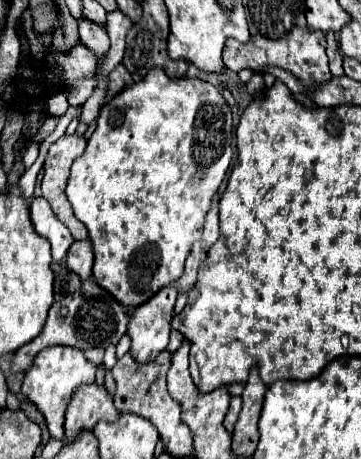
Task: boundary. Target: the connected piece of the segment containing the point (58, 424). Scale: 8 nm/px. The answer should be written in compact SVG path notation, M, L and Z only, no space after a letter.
M50 346L50 348L44 348L42 352L38 352L38 356L34 358L32 368L26 372L24 382L22 382L22 394L28 400L32 400L38 406L38 410L44 414L48 430L54 438L58 438L58 440L64 438L66 406L68 406L72 394L76 392L76 388L80 388L82 384L94 382L96 370L98 368L84 358L82 350L70 348L70 346Z

